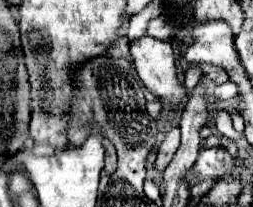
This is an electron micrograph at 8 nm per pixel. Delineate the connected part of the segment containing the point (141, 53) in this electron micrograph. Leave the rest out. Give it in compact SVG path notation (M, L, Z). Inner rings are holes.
M143 37L131 43L131 55L143 85L169 109L179 107L187 91L177 79L175 53L171 43Z

